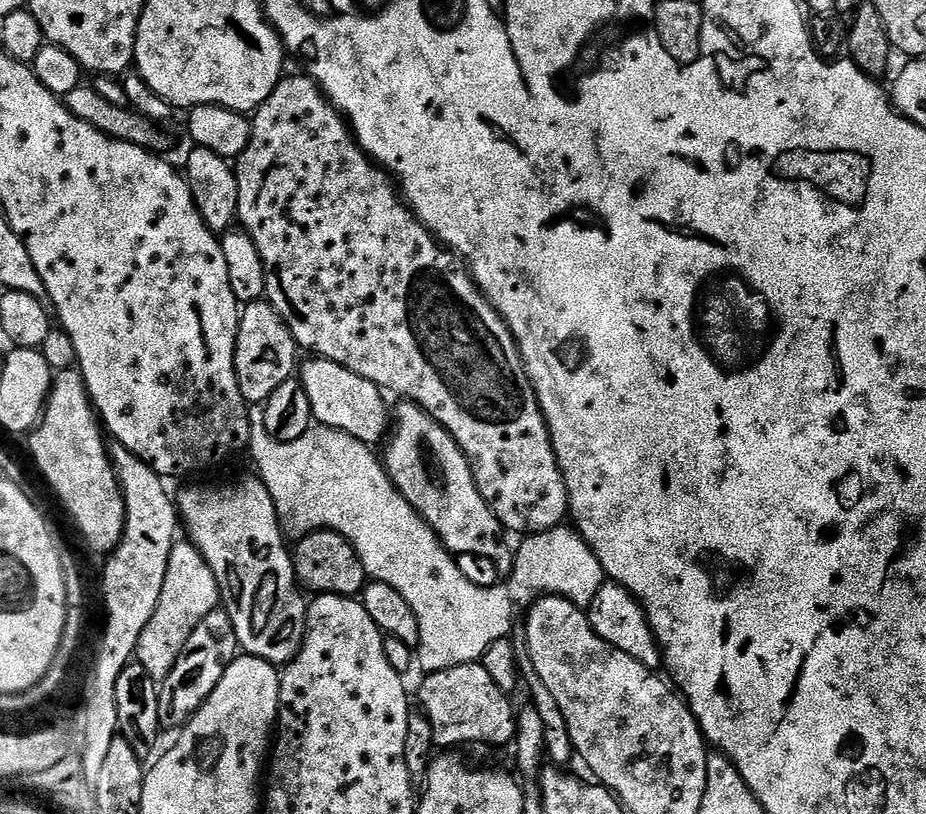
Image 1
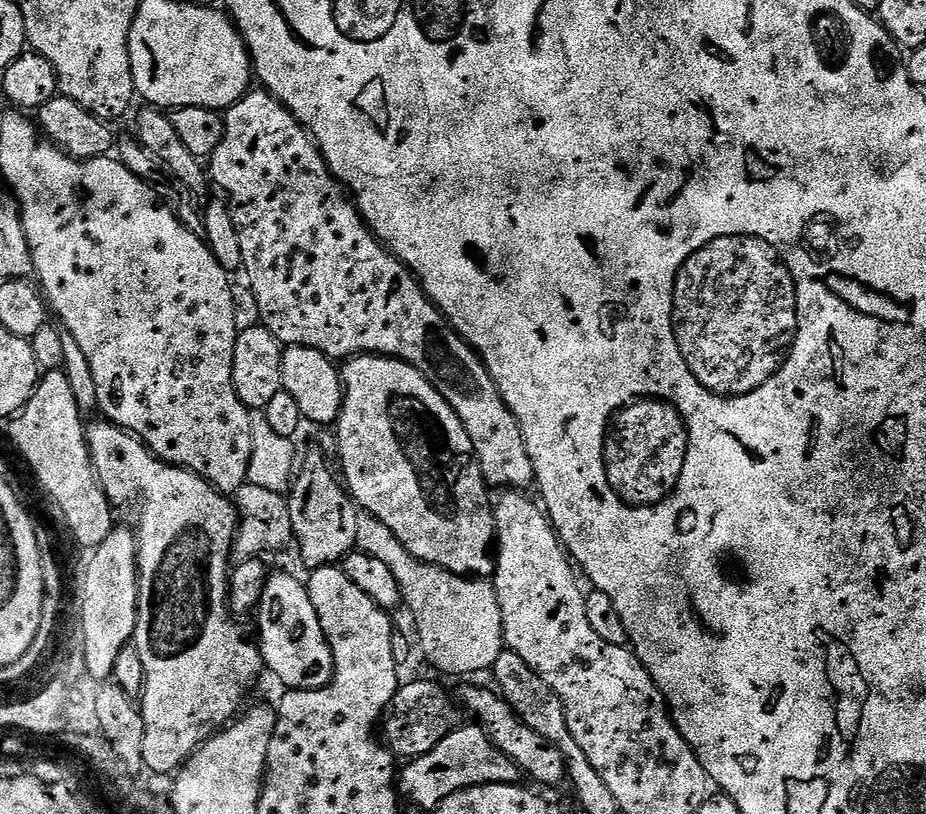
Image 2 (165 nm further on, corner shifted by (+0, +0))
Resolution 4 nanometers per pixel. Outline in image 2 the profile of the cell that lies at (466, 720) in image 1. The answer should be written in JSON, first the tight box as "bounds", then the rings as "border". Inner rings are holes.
{"bounds":[382,680,461,758],"border":[[[412,680],[401,683],[400,689],[392,699],[392,706],[386,713],[382,724],[382,736],[397,757],[415,758],[424,756],[442,738],[446,738],[455,728],[461,727],[461,705],[436,680]]]}

